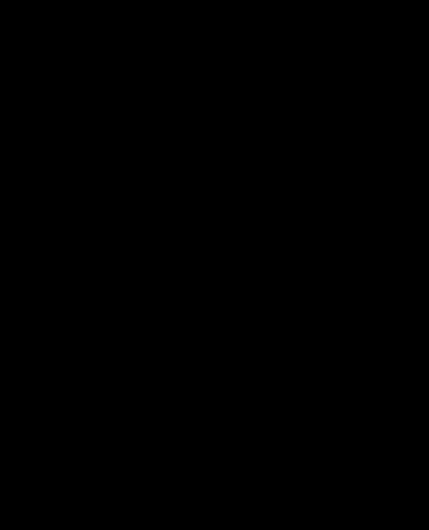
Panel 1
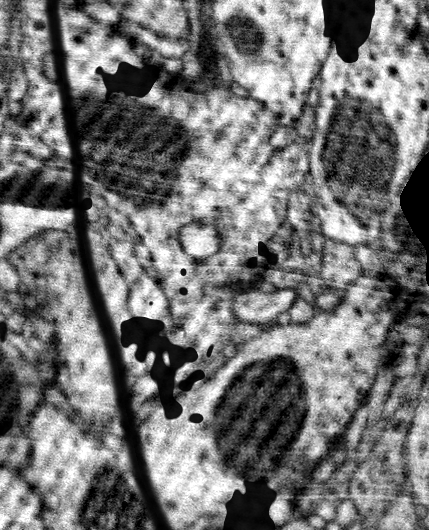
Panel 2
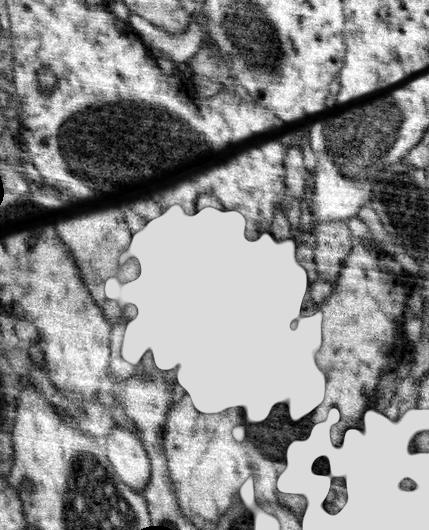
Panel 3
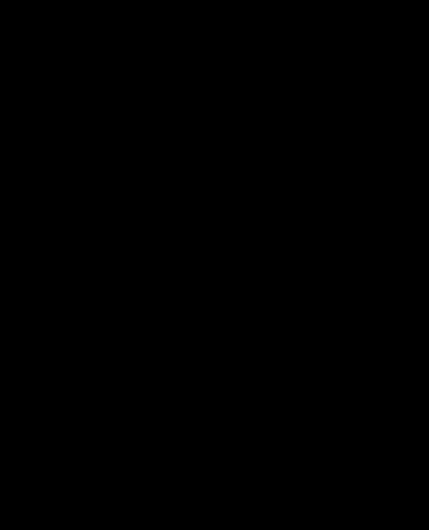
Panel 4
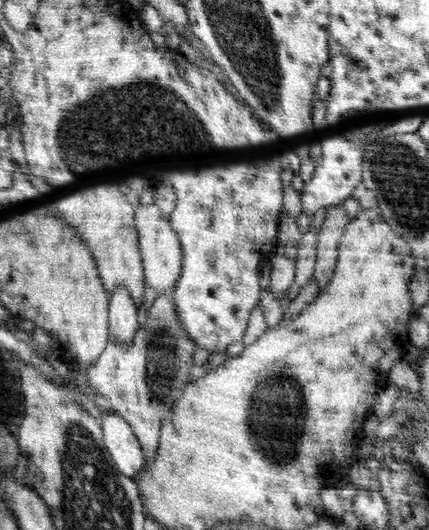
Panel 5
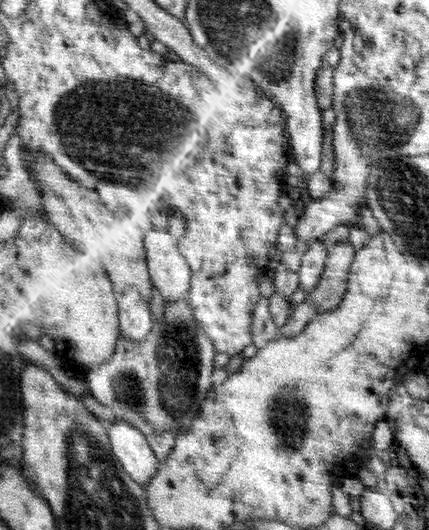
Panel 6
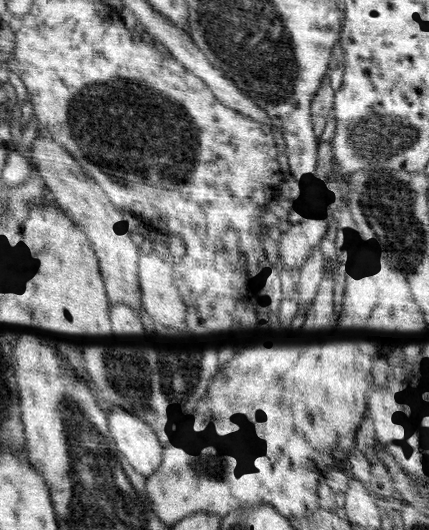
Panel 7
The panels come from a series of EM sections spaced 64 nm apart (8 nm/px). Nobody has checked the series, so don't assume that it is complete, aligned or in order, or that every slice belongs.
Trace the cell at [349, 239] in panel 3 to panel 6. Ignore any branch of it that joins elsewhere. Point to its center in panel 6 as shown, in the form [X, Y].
[334, 285]

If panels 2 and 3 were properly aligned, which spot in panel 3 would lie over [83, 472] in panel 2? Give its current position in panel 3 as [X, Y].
[69, 470]

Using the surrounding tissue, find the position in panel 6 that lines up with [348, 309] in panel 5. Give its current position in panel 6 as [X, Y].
[362, 324]

